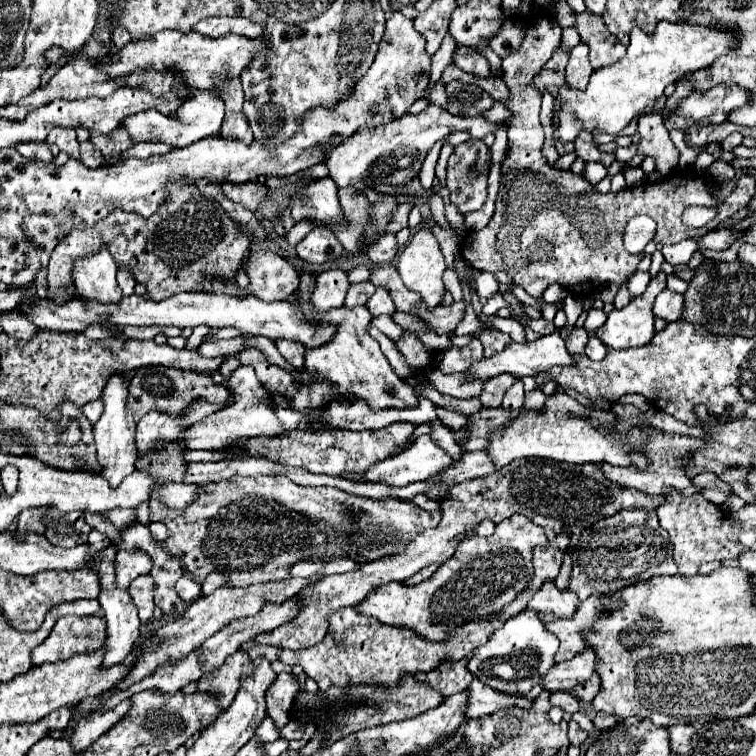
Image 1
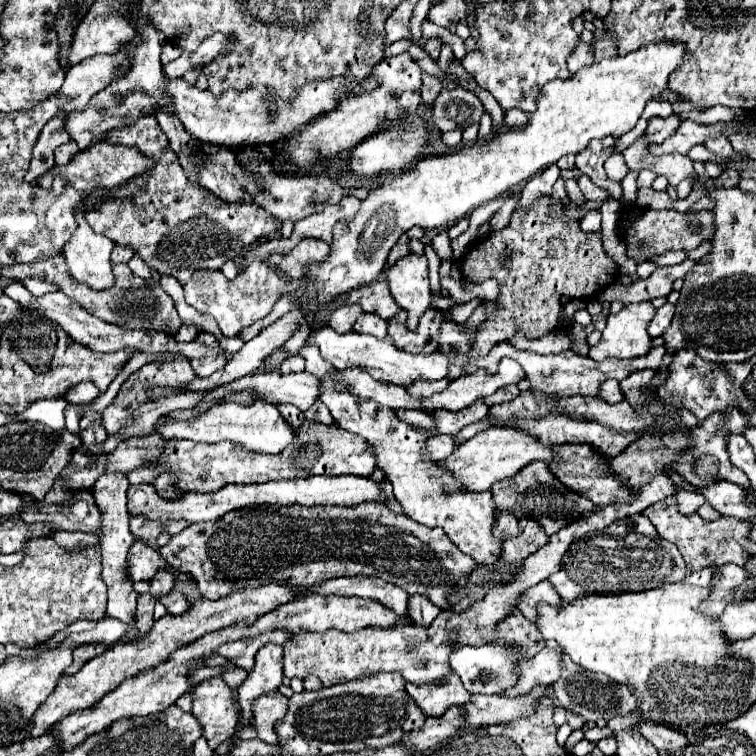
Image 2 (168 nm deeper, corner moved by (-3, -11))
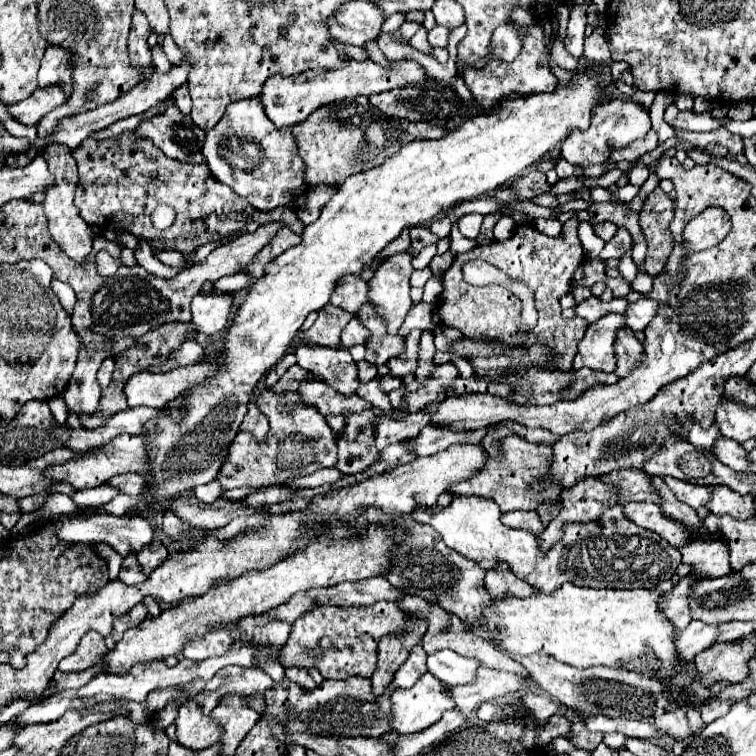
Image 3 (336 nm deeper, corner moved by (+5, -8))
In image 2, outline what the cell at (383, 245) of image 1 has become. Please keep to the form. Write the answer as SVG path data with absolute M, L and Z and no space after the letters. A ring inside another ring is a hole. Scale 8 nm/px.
M404 234L404 236L396 242L396 246L392 248L392 252L390 252L390 256L388 256L388 266L394 266L394 262L396 262L398 258L406 256L406 254L410 254L410 238Z

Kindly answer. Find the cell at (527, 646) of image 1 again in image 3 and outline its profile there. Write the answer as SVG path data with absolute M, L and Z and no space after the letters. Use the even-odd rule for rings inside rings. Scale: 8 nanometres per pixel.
M440 649L438 653L428 655L428 671L450 687L472 683L480 667L482 663L462 657L450 649Z

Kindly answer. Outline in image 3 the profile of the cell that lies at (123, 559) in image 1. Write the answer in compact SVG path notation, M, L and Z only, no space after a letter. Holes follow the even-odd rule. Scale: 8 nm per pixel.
M150 541L142 547L142 551L136 553L136 559L140 563L140 569L144 575L152 573L158 565L162 565L168 559L168 551L160 541Z

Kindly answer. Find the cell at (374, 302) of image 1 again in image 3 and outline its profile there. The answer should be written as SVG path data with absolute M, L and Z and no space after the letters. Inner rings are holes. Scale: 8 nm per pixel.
M352 317L352 321L342 329L342 345L352 347L358 343L364 343L370 337L370 329L366 329L358 317Z

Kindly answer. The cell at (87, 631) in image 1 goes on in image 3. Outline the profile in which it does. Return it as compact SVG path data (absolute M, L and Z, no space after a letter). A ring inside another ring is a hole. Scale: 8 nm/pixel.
M86 633L82 637L82 641L78 643L78 649L66 657L58 669L60 671L84 671L88 667L94 665L94 661L98 661L98 657L102 657L102 653L106 653L106 643L104 637L100 633Z

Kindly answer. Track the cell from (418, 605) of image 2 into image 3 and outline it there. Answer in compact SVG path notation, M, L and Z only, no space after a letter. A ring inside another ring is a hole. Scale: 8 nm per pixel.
M416 643L410 651L408 651L408 661L402 663L402 667L394 673L392 685L394 687L410 687L418 681L418 677L422 673L426 673L426 651L422 649L420 643Z

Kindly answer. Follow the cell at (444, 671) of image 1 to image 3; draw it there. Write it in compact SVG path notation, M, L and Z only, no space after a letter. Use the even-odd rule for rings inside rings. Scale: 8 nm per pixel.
M424 673L414 687L410 689L394 689L392 693L392 709L394 723L392 729L398 733L414 733L434 725L446 709L454 707L454 697L434 677L432 673Z

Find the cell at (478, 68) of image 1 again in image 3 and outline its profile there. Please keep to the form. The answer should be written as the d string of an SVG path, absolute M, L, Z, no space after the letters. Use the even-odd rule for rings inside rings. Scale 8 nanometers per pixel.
M436 25L436 27L428 33L428 43L430 43L432 47L446 47L446 43L448 43L448 35L450 35L450 31L448 31L446 27Z

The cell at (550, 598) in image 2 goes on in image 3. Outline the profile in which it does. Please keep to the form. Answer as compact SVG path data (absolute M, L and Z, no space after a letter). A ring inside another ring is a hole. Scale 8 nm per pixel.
M502 565L502 569L494 569L486 573L484 585L488 589L488 593L496 599L500 597L530 597L534 593L534 587L528 585L524 579L516 577L512 571L506 569L506 565Z

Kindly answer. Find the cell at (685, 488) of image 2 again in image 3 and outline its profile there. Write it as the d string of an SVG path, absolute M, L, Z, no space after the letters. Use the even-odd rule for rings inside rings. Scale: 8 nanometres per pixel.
M644 469L614 471L614 473L608 473L606 477L602 477L602 481L620 485L620 493L622 493L620 505L624 505L628 501L652 501L658 505L662 503L658 489L652 485L652 479L648 473L644 473Z

